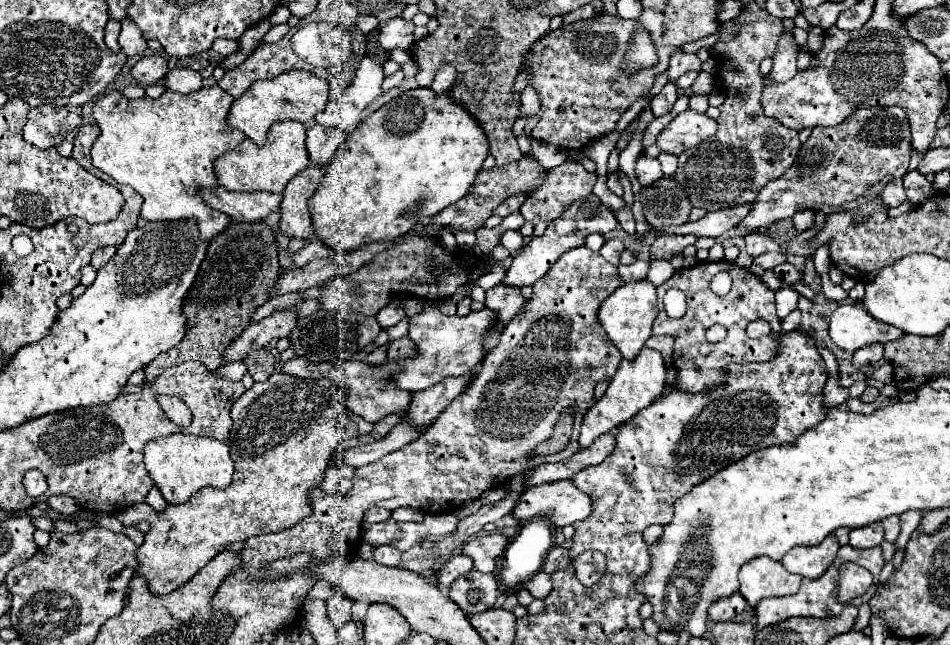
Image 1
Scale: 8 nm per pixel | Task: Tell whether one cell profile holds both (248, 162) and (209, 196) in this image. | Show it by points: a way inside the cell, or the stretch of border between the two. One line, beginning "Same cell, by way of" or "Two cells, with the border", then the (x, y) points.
Two cells, with the border (220, 187), (224, 187), (226, 188), (226, 190), (243, 193), (264, 191), (273, 192), (276, 194), (283, 194)

